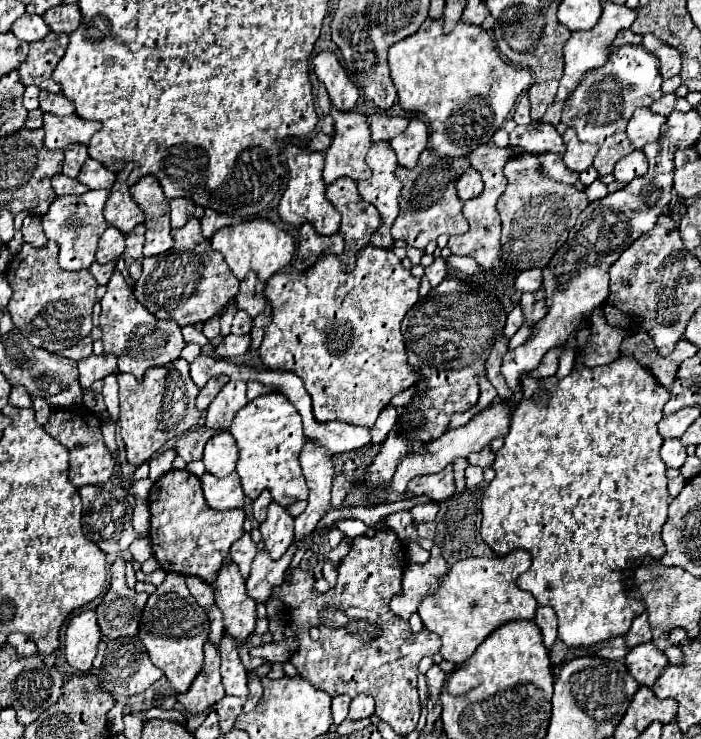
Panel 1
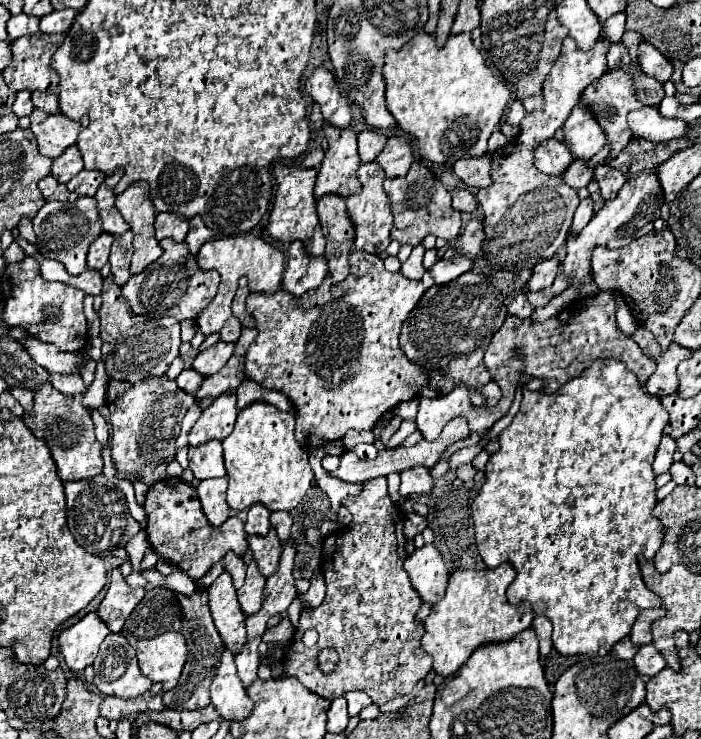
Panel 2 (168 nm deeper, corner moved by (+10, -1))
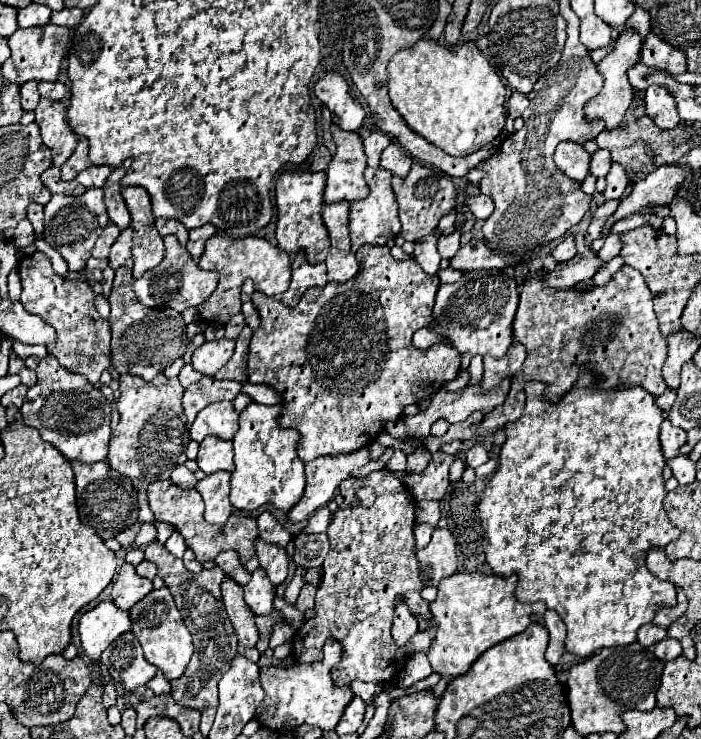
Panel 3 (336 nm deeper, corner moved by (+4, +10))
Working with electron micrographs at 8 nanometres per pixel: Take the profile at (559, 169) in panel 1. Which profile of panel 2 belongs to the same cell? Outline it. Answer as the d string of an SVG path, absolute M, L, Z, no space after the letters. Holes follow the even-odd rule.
M579 159L579 161L575 161L575 163L565 171L563 179L565 179L565 183L567 183L569 187L581 189L581 187L587 187L587 185L591 183L591 179L593 179L593 169L591 169L585 161Z

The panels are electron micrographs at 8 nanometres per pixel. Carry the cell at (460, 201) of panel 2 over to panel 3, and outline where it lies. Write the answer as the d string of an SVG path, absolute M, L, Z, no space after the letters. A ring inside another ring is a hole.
M477 194L477 196L465 196L465 204L469 208L469 212L477 218L477 220L487 220L493 212L493 200L489 196Z

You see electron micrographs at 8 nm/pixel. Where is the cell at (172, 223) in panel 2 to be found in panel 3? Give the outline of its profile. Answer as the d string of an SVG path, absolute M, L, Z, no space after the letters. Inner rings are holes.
M157 218L157 230L161 236L167 236L167 234L175 234L179 242L187 242L189 238L189 230L183 226L183 222L175 220L175 218Z

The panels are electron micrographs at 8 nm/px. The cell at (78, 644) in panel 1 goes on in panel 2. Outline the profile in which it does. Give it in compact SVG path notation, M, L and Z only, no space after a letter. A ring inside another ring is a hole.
M97 613L85 615L79 623L65 629L59 635L61 653L71 671L83 671L97 657L101 641L109 635L109 627L99 619Z

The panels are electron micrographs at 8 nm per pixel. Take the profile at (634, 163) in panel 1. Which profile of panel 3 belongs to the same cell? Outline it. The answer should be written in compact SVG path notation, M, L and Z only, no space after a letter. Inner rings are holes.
M613 162L613 164L611 164L611 172L607 174L607 186L605 186L603 196L605 196L607 200L621 198L627 186L629 186L629 178L627 178L625 168L623 168L621 164Z

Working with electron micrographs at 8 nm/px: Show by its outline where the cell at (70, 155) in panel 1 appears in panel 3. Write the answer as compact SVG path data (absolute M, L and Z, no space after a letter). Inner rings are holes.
M79 138L79 144L75 148L75 152L69 156L69 160L61 166L61 178L63 180L73 180L81 170L89 168L91 166L91 160L87 156L87 150L89 150L89 144L85 138Z

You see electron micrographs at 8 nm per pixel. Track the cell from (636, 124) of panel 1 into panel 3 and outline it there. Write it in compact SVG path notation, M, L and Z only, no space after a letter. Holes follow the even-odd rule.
M651 86L645 92L645 110L647 110L647 116L655 122L655 126L663 130L679 126L675 100L663 86Z

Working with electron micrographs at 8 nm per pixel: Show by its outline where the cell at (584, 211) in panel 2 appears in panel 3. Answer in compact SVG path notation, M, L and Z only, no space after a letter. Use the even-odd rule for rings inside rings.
M581 233L575 234L575 244L577 244L577 256L567 262L567 264L559 264L553 272L545 274L545 284L551 288L573 288L575 284L589 280L597 268L601 266L601 262L597 260L595 252L589 252L585 248L585 236Z

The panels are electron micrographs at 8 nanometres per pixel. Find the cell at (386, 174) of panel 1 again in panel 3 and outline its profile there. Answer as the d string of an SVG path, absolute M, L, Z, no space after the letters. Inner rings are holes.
M367 168L365 180L369 184L369 196L357 202L351 202L349 210L349 232L351 232L351 248L357 252L363 244L387 244L399 234L399 218L397 218L397 202L391 190L391 172L385 168Z

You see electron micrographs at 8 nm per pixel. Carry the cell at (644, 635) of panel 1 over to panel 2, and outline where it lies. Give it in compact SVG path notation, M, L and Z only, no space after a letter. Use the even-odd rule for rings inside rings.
M661 607L661 609L645 609L639 613L635 625L633 625L633 631L631 631L631 641L635 645L647 645L653 641L653 635L651 635L651 625L653 621L661 619L663 615L667 615L667 611Z

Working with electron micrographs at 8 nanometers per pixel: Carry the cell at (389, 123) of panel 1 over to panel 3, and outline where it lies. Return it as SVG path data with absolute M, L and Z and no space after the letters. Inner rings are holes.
M373 130L369 134L363 136L363 146L365 146L365 156L367 156L367 164L371 168L379 166L379 158L381 152L391 144L391 138L379 130Z

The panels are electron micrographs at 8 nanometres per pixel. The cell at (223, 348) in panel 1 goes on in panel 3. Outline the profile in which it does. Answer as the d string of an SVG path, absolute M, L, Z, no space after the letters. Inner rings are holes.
M231 338L205 342L193 352L191 364L195 370L203 372L205 376L215 376L215 372L219 372L229 362L229 358L233 356L233 350L235 350L235 340Z

